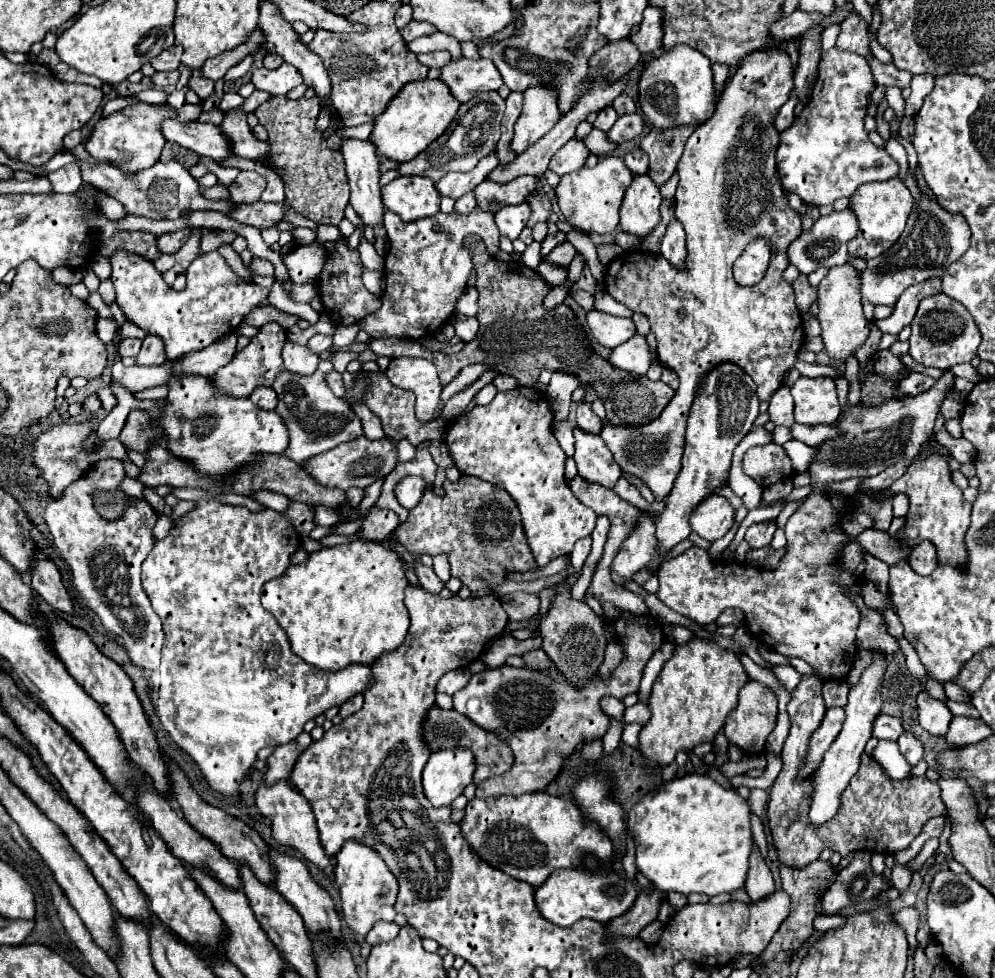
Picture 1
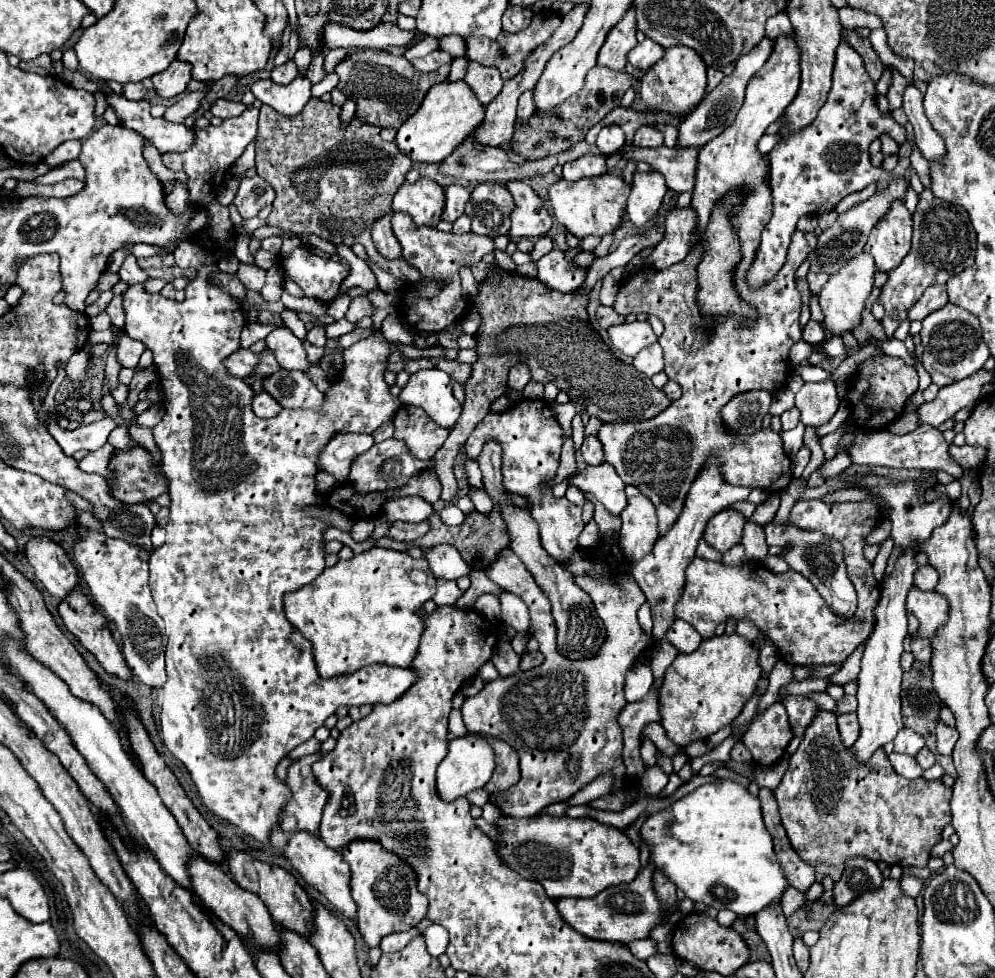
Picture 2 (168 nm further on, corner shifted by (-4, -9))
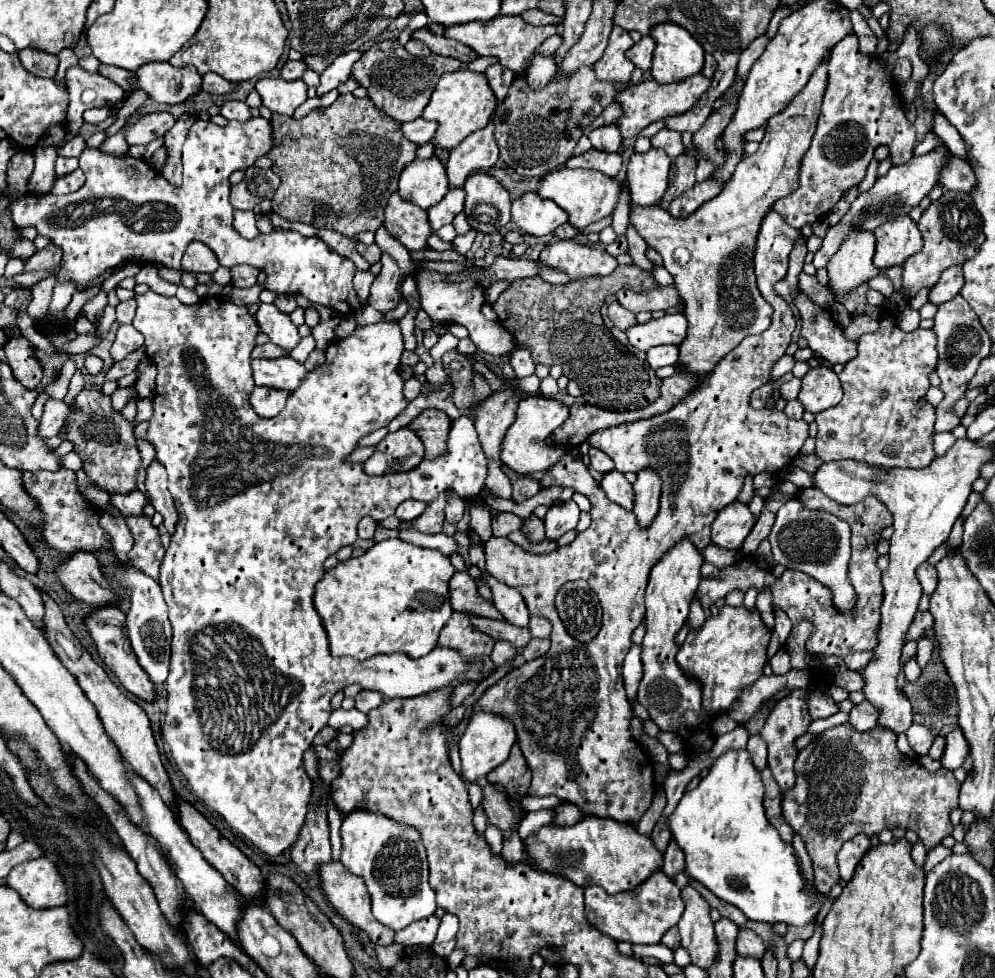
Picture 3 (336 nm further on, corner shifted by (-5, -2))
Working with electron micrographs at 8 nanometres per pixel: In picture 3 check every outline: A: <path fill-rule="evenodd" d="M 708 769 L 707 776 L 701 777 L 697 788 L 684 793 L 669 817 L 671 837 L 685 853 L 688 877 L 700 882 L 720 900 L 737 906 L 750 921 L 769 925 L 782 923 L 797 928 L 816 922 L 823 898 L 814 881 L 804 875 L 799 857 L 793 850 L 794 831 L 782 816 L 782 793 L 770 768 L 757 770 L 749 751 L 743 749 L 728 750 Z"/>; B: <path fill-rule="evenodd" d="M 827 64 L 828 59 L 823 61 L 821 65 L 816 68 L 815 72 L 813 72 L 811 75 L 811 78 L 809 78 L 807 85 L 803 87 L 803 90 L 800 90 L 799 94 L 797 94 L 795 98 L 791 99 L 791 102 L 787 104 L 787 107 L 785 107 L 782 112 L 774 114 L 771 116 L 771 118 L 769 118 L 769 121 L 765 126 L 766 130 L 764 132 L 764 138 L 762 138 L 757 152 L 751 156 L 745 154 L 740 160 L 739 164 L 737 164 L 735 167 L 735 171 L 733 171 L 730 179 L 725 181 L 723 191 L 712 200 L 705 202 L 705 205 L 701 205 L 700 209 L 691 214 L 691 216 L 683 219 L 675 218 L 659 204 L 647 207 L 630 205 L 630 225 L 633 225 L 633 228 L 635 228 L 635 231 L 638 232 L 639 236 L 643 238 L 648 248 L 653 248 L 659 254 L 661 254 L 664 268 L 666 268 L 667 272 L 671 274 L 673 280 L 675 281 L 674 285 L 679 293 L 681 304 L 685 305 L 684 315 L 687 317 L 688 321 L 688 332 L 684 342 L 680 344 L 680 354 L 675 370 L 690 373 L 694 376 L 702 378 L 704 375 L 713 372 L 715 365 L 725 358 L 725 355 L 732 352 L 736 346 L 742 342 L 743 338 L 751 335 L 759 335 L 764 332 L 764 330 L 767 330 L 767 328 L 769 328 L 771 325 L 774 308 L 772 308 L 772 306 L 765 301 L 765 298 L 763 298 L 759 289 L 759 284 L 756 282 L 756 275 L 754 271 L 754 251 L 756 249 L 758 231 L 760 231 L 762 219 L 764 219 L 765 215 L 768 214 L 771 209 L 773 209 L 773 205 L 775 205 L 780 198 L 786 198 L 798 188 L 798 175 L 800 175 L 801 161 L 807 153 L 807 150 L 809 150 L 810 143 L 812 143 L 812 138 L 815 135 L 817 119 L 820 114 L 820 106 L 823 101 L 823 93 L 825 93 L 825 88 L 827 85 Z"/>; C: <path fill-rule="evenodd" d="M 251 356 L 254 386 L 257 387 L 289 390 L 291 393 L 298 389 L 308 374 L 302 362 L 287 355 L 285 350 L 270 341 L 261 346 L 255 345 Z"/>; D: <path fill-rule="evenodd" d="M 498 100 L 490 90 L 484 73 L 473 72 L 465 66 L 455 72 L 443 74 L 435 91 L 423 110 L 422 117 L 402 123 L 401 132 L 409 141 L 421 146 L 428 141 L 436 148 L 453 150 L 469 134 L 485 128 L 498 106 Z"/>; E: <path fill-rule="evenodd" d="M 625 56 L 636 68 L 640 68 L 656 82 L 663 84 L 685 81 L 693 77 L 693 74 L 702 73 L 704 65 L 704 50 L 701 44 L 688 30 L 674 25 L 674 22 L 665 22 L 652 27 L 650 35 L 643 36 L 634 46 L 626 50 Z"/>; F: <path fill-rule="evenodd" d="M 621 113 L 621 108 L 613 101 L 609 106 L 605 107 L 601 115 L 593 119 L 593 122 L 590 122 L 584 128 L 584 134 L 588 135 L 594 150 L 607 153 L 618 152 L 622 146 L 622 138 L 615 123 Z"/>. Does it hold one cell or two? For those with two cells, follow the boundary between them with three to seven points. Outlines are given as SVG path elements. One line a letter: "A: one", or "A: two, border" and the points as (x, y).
A: two, border (760, 771), (763, 785), (762, 805), (765, 817), (778, 834), (790, 843)
B: one
C: two, border (286, 354), (278, 358), (254, 357), (252, 359)
D: two, border (422, 117), (437, 123), (432, 140)
E: two, border (650, 35), (655, 45), (648, 74)
F: two, border (614, 124), (609, 123), (597, 126), (588, 135)

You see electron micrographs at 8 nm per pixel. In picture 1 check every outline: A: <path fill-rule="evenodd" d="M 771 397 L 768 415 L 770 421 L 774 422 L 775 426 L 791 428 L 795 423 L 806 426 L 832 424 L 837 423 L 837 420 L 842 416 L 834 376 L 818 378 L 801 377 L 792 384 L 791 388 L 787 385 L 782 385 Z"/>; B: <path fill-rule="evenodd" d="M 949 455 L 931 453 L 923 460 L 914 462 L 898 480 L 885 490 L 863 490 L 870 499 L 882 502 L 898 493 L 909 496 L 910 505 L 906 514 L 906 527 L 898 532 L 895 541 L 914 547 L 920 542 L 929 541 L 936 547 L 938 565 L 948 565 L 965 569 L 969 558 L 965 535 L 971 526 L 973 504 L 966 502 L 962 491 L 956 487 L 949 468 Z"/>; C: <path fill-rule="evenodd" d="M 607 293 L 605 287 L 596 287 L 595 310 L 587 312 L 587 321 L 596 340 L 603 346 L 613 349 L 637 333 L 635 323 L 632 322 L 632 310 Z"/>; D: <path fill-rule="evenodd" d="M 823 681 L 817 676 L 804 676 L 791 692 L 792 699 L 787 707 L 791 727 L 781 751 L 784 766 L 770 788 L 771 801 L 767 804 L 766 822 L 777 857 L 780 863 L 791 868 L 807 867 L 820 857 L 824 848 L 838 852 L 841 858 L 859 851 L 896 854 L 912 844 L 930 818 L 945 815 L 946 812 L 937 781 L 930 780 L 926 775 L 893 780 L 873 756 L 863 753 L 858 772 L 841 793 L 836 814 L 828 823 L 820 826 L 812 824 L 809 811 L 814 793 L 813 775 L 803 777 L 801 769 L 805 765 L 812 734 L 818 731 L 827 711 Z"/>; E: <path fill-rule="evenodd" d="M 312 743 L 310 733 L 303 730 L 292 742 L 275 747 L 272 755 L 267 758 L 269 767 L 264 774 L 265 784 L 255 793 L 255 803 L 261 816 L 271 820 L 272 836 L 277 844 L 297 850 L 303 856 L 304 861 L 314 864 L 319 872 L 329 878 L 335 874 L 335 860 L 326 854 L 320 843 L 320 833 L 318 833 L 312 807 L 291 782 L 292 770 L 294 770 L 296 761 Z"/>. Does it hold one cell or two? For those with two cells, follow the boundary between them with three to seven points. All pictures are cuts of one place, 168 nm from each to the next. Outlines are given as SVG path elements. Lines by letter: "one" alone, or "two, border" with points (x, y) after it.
A: two, border (789, 388), (794, 405), (793, 416), (795, 422)
B: one
C: two, border (595, 309), (613, 315), (631, 318)
D: one
E: two, border (264, 784), (272, 785), (278, 780), (284, 780), (296, 791)

